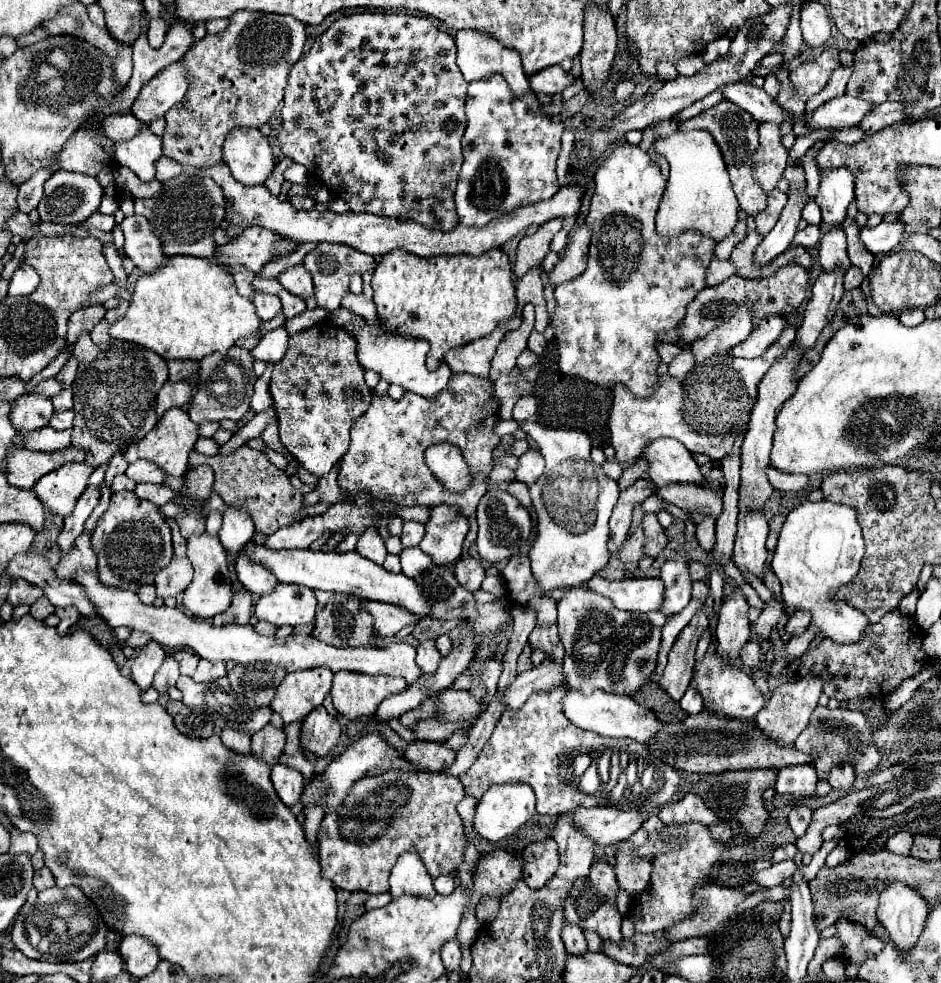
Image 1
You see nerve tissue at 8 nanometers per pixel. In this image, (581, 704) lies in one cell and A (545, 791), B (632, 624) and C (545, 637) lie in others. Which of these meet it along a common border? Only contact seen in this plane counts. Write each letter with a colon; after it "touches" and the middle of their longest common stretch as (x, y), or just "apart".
A: touches (577, 725)
B: touches (599, 689)
C: apart

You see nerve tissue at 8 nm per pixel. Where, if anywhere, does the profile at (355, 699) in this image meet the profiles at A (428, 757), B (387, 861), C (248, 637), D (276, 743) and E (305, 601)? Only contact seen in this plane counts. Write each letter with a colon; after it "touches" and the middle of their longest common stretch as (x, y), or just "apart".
A: apart
B: apart
C: touches (374, 675)
D: apart
E: apart

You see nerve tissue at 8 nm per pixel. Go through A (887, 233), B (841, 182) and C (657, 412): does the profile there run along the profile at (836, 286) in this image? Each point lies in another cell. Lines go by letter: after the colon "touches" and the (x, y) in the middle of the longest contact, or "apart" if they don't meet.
A: apart
B: apart
C: touches (794, 337)

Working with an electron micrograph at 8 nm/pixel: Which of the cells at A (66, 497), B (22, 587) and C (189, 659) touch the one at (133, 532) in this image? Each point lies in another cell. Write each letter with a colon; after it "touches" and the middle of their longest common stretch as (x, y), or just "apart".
A: apart
B: apart
C: apart

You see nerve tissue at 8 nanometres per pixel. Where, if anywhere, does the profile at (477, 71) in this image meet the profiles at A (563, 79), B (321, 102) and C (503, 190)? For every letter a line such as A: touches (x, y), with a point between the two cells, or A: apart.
A: touches (528, 84)
B: touches (457, 62)
C: touches (505, 81)

